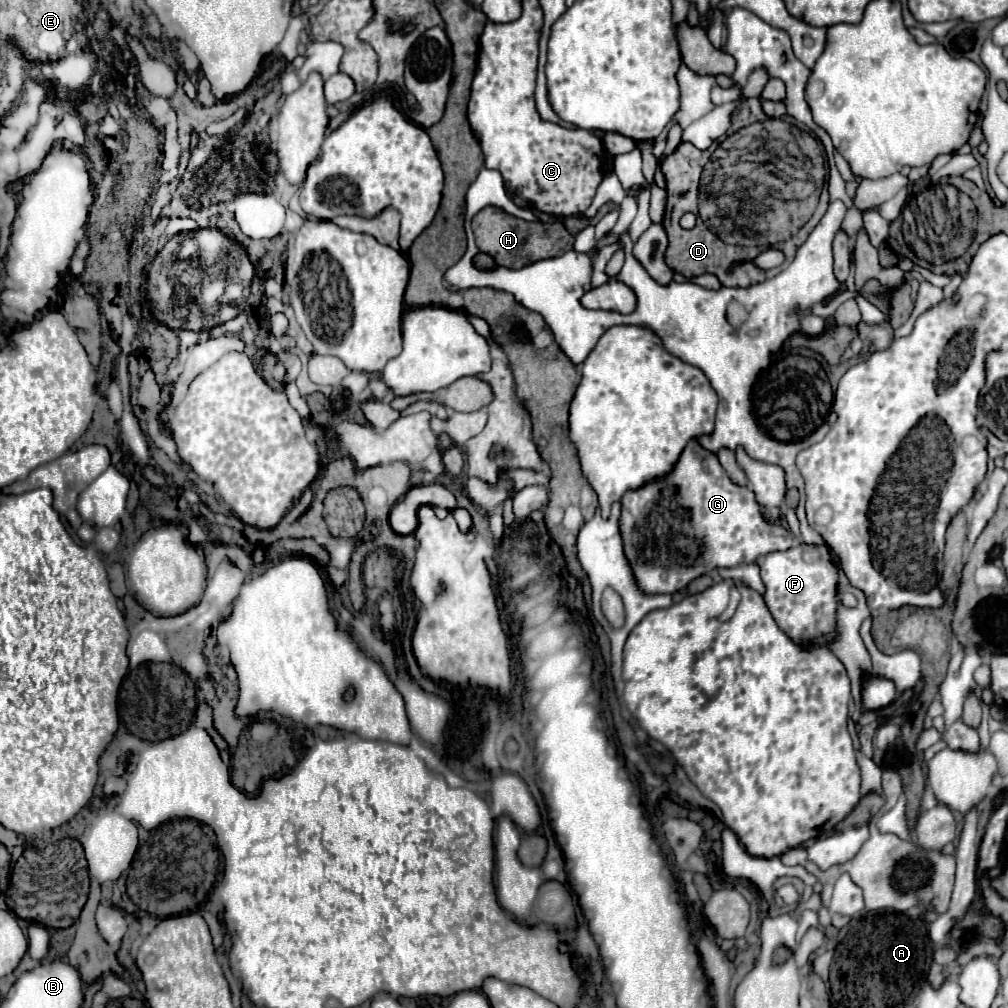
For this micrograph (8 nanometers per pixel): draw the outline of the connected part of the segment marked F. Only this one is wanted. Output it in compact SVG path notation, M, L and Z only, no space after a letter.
M796 545L788 551L764 555L760 561L760 575L766 585L766 605L778 627L796 643L814 641L826 645L834 635L836 615L836 569L838 559L832 551L816 545Z

